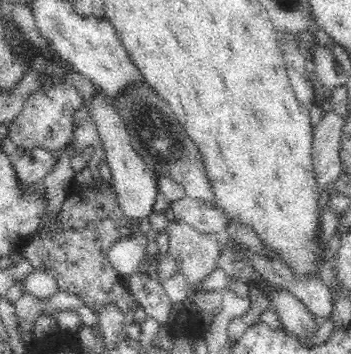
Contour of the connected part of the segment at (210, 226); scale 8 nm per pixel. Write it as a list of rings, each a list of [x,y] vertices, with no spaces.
[[[185,196],[172,202],[173,215],[177,222],[192,225],[201,233],[224,235],[229,218],[219,207],[209,208],[202,202],[194,202]]]

